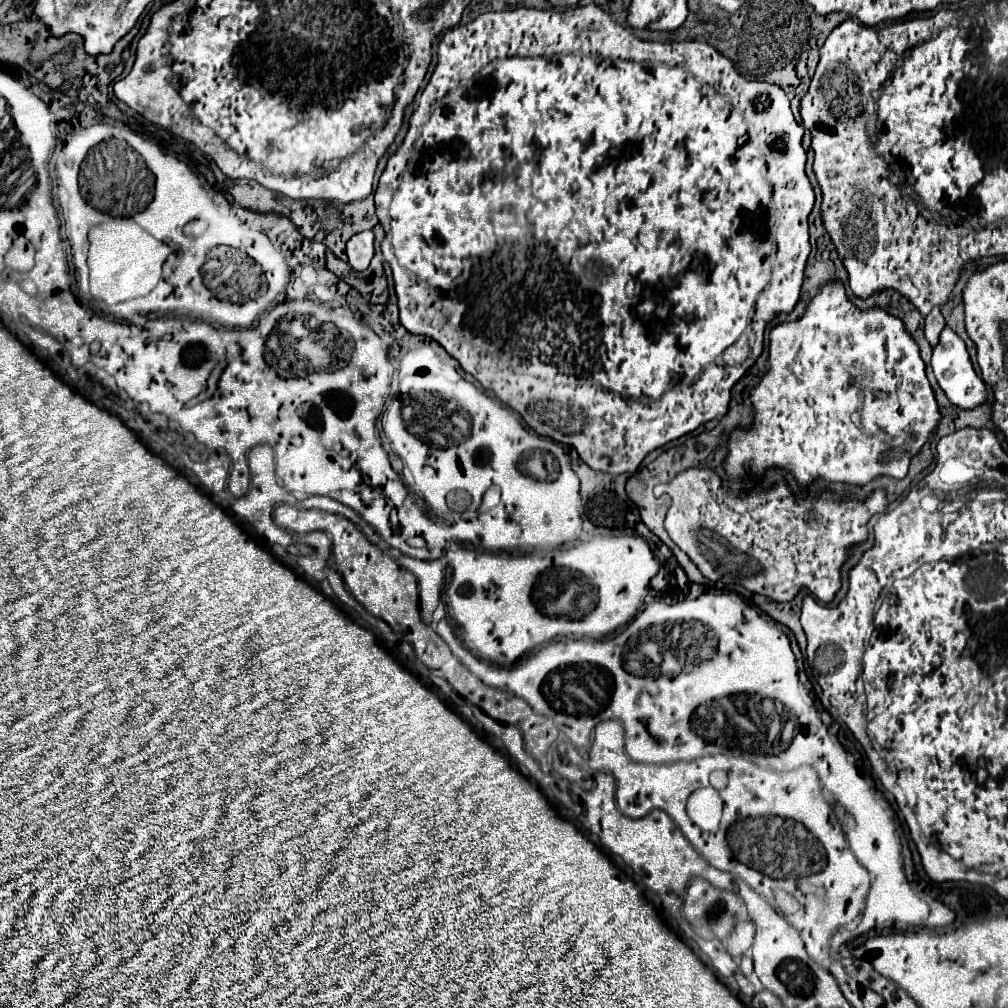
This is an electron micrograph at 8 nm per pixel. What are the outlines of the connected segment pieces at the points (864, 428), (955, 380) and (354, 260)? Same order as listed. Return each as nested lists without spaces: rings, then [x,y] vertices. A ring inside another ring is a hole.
[[[840,281],[824,285],[822,291],[808,303],[802,319],[798,319],[796,323],[782,323],[772,329],[772,333],[770,333],[770,371],[764,375],[762,383],[752,391],[752,397],[754,397],[752,401],[754,401],[754,409],[756,409],[756,417],[754,417],[756,429],[754,431],[736,429],[730,435],[730,443],[728,443],[730,455],[724,461],[726,473],[730,477],[730,489],[736,489],[736,491],[752,489],[752,483],[746,479],[746,467],[750,469],[750,473],[748,473],[750,477],[762,475],[768,467],[788,469],[794,475],[794,479],[798,481],[798,485],[808,485],[816,477],[824,477],[828,483],[840,481],[840,483],[852,483],[852,485],[866,485],[878,475],[890,475],[896,479],[904,479],[908,475],[910,457],[920,451],[920,447],[928,441],[930,433],[936,429],[936,425],[940,421],[940,411],[938,411],[932,387],[926,379],[924,361],[920,359],[920,351],[918,351],[914,339],[908,335],[908,331],[904,331],[904,325],[900,325],[900,321],[896,317],[888,315],[886,311],[880,311],[878,307],[874,307],[870,311],[856,309],[844,297],[844,287]]]
[[[946,327],[942,331],[940,343],[934,347],[934,353],[932,353],[932,369],[934,369],[934,375],[938,379],[938,385],[942,387],[942,391],[950,399],[950,403],[954,403],[956,407],[960,407],[960,409],[976,409],[982,403],[986,403],[986,399],[988,399],[986,385],[976,375],[976,371],[972,367],[972,361],[970,361],[970,355],[966,351],[964,341],[950,327]]]
[[[372,231],[356,233],[346,245],[346,255],[348,255],[348,263],[352,269],[356,271],[368,269],[374,257],[374,233]]]

